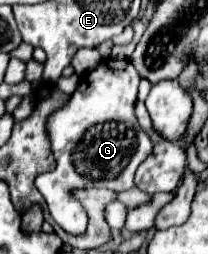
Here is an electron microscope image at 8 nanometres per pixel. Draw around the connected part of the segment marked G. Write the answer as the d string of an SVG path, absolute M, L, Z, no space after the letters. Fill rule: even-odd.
M103 60L79 80L69 104L49 116L47 132L57 168L37 176L35 186L43 194L53 220L73 236L85 234L89 224L87 210L73 192L83 188L111 188L117 192L133 188L135 170L153 150L153 142L141 130L133 112L137 86L139 74L129 60Z

